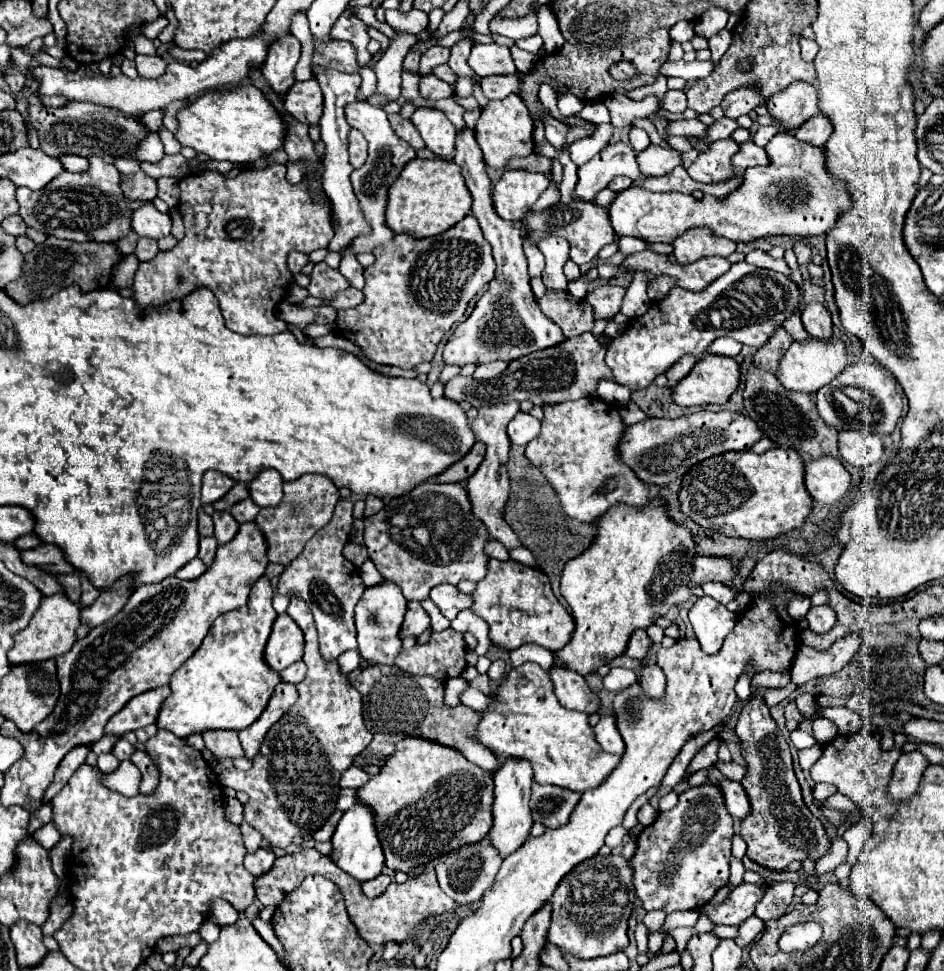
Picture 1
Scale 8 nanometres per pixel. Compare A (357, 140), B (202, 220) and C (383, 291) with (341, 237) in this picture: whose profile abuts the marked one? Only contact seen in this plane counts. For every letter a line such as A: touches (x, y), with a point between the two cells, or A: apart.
A: touches (348, 151)
B: touches (330, 221)
C: apart

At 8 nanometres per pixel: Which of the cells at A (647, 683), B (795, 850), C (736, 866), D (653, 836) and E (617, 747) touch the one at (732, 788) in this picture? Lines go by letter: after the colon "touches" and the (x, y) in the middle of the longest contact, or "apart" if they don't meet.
A: apart
B: touches (747, 799)
C: apart
D: touches (723, 800)
E: apart

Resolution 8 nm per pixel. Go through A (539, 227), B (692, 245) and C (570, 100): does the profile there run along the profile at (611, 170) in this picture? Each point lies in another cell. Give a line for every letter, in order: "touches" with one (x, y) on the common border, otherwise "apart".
A: touches (582, 200)
B: apart
C: apart

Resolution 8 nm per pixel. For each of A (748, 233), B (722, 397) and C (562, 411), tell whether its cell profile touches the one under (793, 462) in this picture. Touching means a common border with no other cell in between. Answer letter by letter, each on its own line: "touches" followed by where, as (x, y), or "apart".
A: apart
B: apart
C: apart

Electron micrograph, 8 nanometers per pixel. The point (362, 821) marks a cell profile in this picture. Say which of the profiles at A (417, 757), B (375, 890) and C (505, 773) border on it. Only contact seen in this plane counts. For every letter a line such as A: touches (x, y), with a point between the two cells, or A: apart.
A: touches (375, 829)
B: touches (371, 879)
C: apart

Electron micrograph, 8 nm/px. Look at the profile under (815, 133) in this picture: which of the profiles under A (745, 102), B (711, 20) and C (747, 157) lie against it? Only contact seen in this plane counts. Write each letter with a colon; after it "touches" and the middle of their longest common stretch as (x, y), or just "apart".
A: apart
B: apart
C: apart

